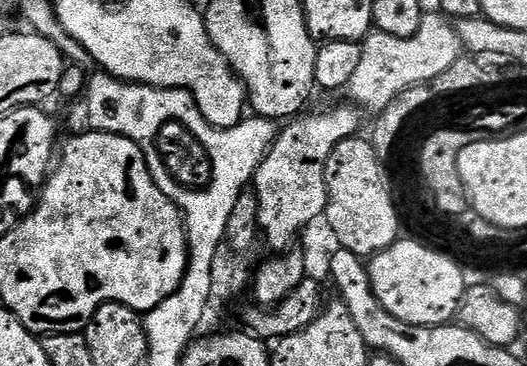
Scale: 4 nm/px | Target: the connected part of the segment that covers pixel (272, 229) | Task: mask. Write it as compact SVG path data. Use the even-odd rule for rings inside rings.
M354 104L346 106L334 106L331 110L322 110L319 114L303 113L293 120L287 121L278 131L278 136L266 158L260 164L260 168L254 173L252 189L258 198L258 229L263 243L271 246L271 251L282 252L291 245L290 242L299 237L305 226L312 220L326 212L326 201L328 200L328 188L326 187L326 165L328 156L345 138L355 137L362 126L362 118L359 107Z

